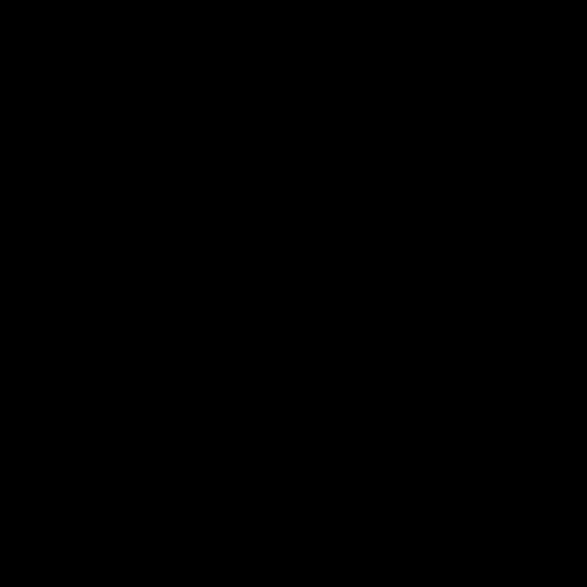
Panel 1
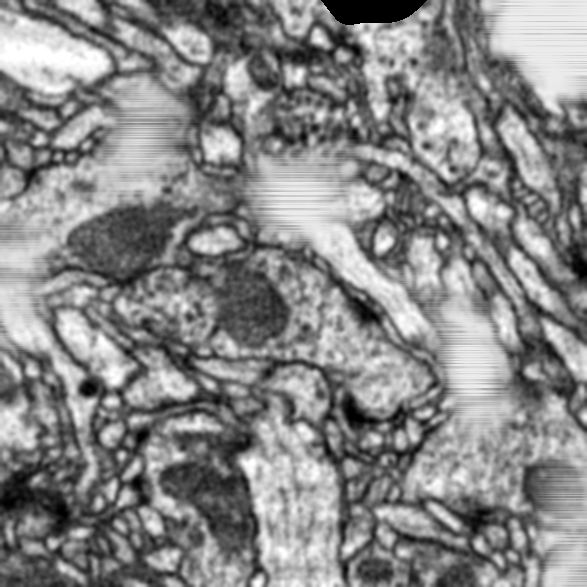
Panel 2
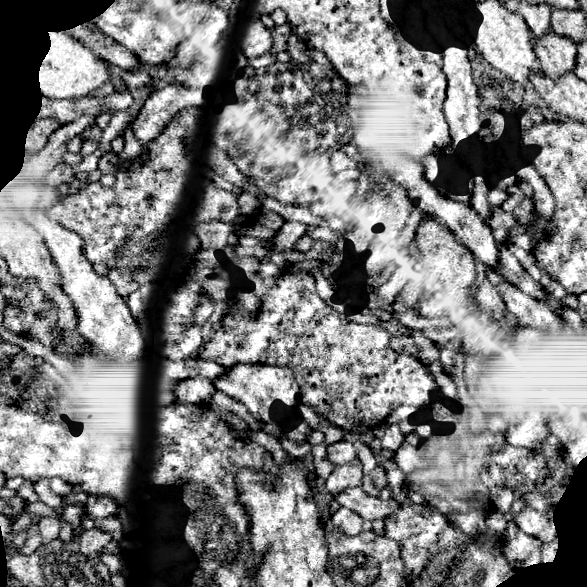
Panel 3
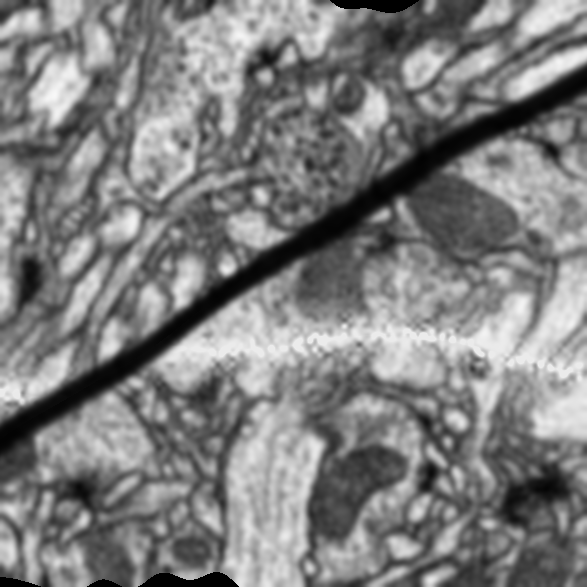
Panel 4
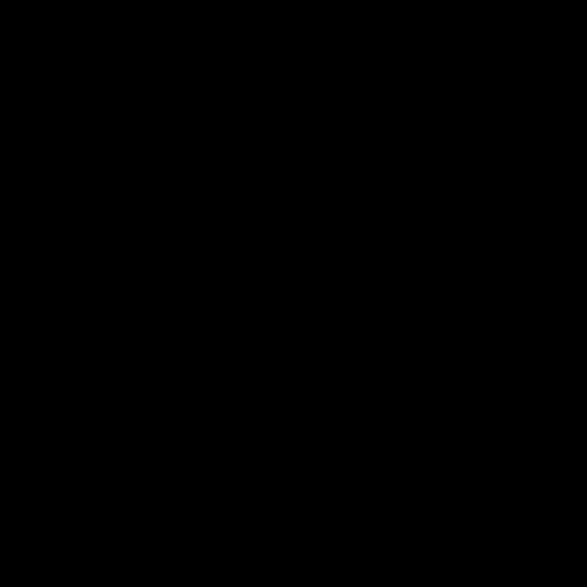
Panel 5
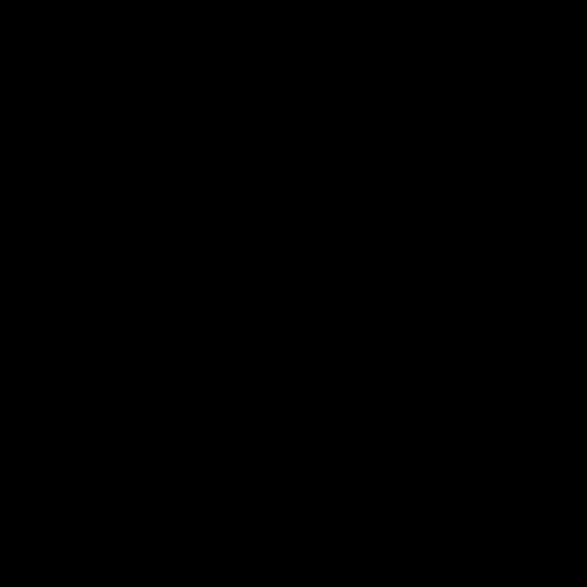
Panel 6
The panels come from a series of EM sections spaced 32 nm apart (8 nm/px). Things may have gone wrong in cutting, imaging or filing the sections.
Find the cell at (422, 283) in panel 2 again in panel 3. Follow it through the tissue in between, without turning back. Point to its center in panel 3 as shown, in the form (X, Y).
(384, 212)

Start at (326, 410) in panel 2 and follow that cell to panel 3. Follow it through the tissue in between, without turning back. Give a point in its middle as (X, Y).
(271, 393)

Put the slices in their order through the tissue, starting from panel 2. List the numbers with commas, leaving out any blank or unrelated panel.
2, 4, 3

